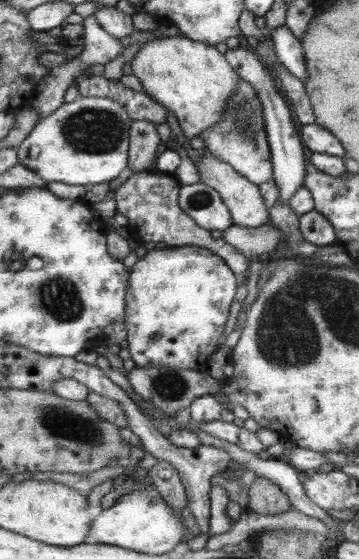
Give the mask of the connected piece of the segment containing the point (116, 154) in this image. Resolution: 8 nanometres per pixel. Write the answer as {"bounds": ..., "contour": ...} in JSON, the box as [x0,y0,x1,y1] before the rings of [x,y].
{"bounds":[17,97,133,187],"contour":[[[80,97],[75,101],[62,104],[49,116],[42,118],[30,135],[17,146],[18,164],[32,169],[42,179],[60,181],[62,183],[91,187],[96,183],[106,183],[116,179],[122,169],[129,165],[129,132],[132,129],[133,119],[120,102],[104,97]]]}

